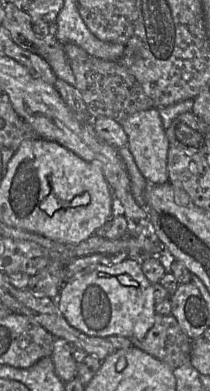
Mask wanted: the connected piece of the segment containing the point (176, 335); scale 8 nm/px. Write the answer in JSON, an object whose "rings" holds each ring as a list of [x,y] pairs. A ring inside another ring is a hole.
{"rings":[[[156,313],[155,322],[144,339],[130,338],[130,341],[133,346],[166,363],[173,370],[190,361],[193,340],[180,327],[172,314],[164,316]]]}

